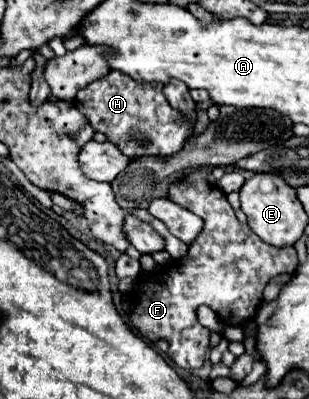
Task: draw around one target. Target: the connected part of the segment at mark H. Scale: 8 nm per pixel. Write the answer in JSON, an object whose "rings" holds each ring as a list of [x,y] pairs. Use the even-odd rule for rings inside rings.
{"rings":[[[109,72],[103,80],[97,80],[83,88],[73,106],[87,118],[95,132],[107,136],[125,156],[173,156],[177,154],[185,140],[193,136],[193,124],[175,108],[169,106],[163,96],[161,84],[141,84],[123,72]]]}

